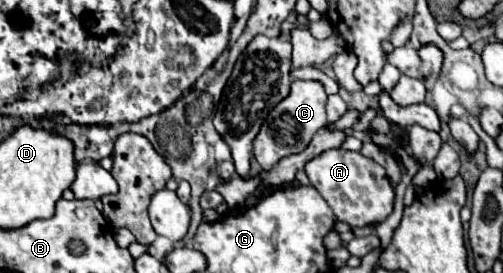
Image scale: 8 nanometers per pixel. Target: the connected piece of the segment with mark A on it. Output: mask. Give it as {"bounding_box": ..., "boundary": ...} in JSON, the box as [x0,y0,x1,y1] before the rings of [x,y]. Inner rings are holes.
{"bounding_box":[305,149,395,227],"boundary":[[[329,149],[313,157],[311,161],[307,161],[305,173],[311,185],[321,193],[321,197],[335,211],[337,221],[345,221],[351,227],[363,227],[363,225],[385,221],[393,211],[395,191],[387,179],[387,173],[383,171],[383,167],[363,157],[361,153]]]}

